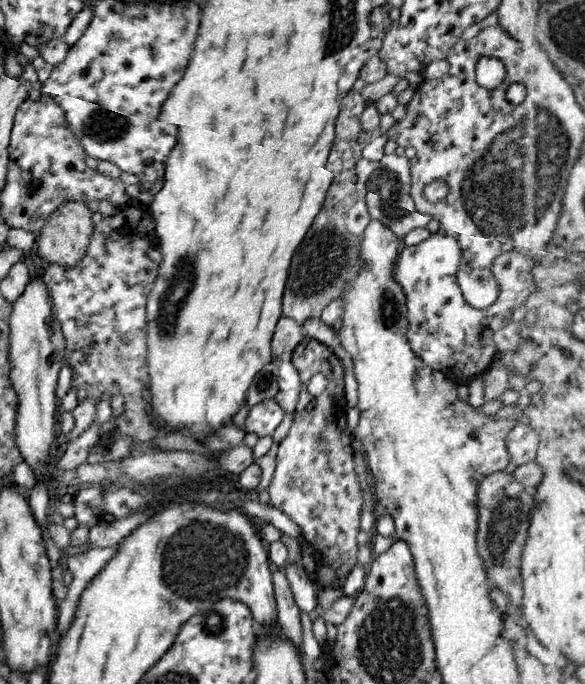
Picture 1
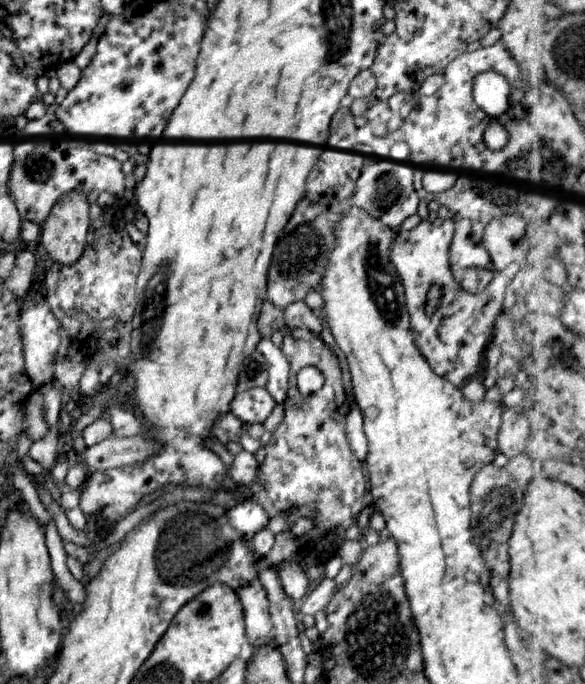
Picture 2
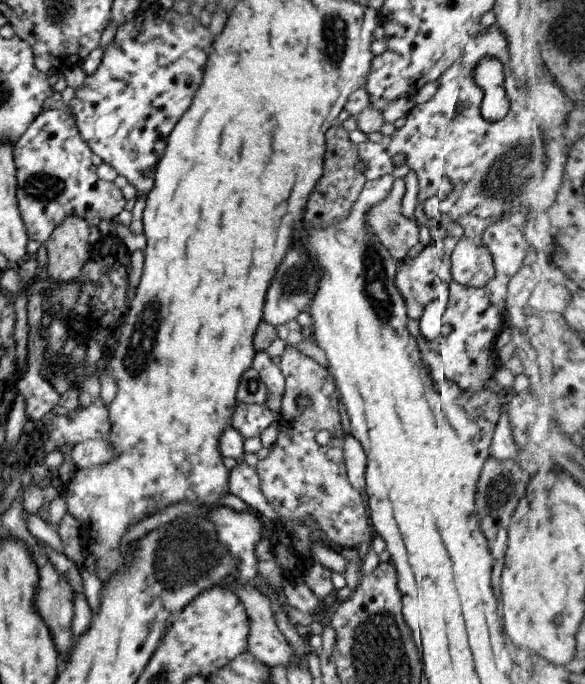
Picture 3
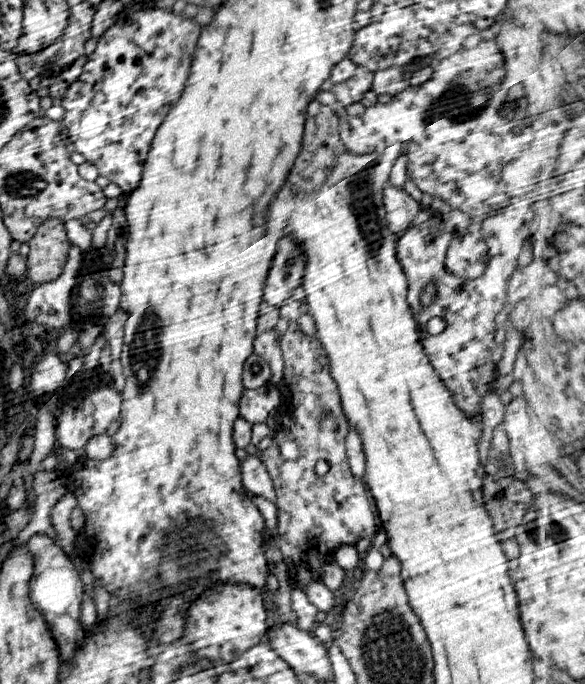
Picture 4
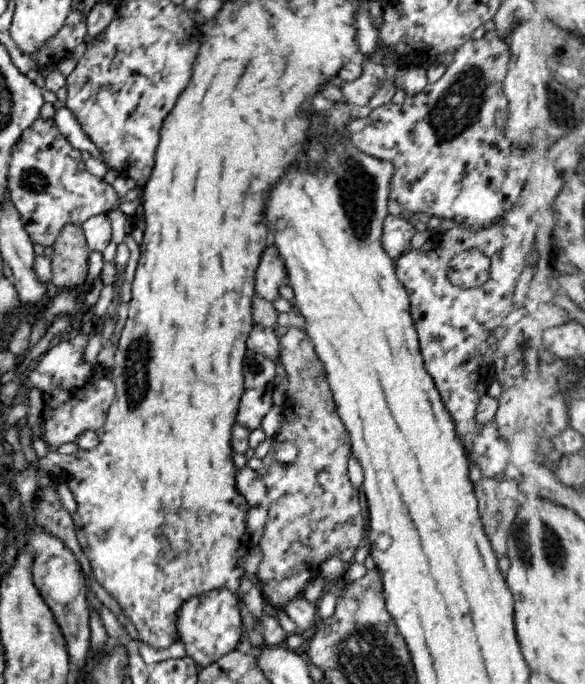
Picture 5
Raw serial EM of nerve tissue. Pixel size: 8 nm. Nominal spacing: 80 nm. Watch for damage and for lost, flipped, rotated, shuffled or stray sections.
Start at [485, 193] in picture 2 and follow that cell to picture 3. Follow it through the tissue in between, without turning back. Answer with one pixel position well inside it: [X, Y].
[495, 168]

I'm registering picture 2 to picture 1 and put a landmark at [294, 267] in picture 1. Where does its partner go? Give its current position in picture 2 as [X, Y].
[279, 254]

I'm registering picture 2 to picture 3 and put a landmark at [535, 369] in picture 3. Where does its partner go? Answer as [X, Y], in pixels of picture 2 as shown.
[526, 381]

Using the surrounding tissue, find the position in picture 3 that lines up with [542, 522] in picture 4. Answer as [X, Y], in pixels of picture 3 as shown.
[535, 509]

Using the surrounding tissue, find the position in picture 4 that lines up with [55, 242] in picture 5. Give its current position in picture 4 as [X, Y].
[34, 238]

